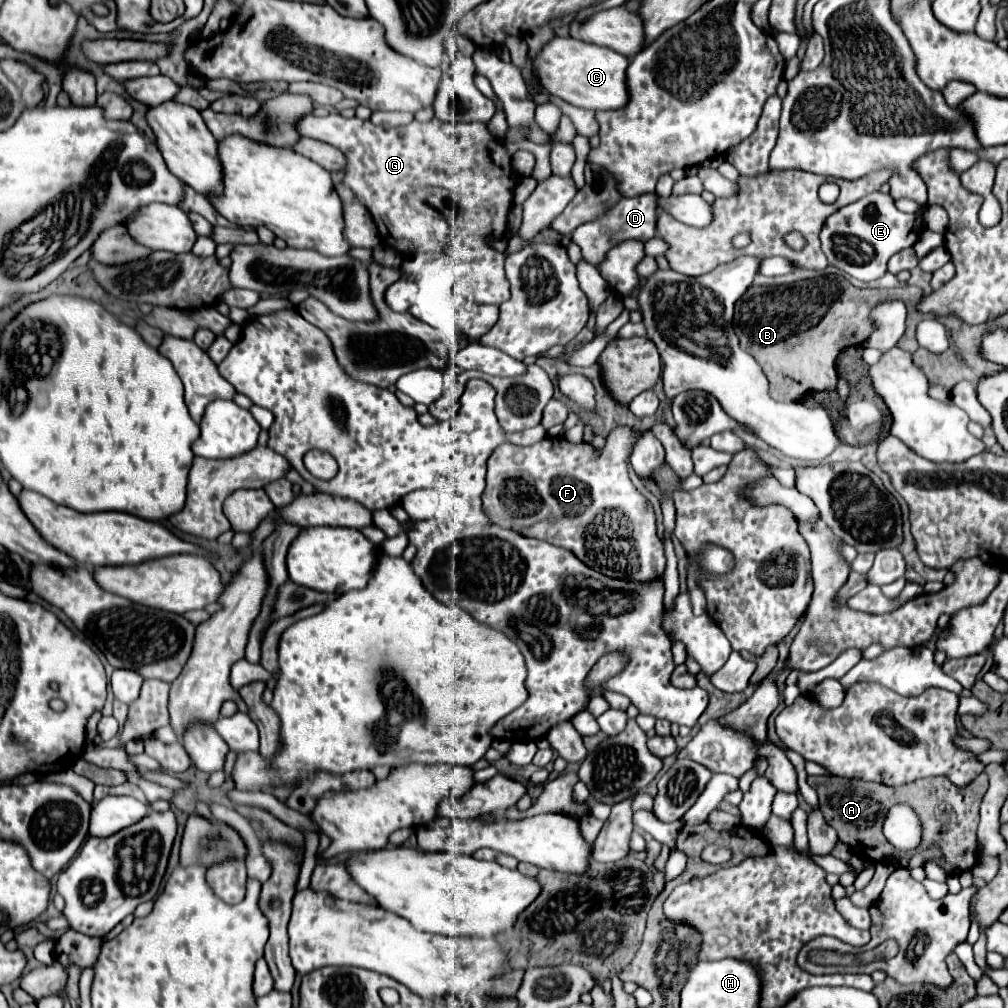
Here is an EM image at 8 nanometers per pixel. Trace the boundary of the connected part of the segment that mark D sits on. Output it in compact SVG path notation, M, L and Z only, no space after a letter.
M648 192L642 196L634 196L634 198L624 198L620 204L616 204L608 214L604 214L598 220L586 222L582 226L578 226L572 232L572 240L582 248L582 256L590 262L590 264L600 264L604 260L604 254L618 242L622 240L650 240L656 236L656 222L658 222L658 194L656 192Z

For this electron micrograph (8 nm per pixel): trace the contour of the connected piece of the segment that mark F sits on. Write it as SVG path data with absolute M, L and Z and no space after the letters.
M616 426L606 444L598 450L588 442L572 444L564 438L546 438L534 446L500 444L488 458L486 490L482 494L484 512L498 526L568 548L584 564L606 576L640 582L660 576L664 572L666 558L664 544L656 536L654 510L650 502L636 490L628 474L628 458L642 432L646 430Z

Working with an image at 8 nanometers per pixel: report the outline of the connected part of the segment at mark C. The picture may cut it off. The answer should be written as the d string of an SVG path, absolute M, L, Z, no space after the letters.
M552 38L538 54L540 84L564 102L586 110L618 110L628 104L626 68L630 60L610 48L574 38Z

